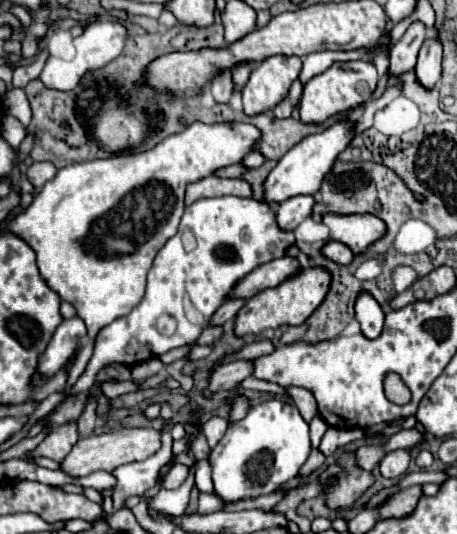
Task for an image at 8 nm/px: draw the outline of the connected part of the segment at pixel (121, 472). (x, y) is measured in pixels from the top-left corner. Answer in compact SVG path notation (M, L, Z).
M167 404L161 406L161 418L165 420L165 428L161 430L161 448L145 460L137 460L133 464L123 464L121 468L115 468L111 472L115 476L115 486L113 486L113 496L111 496L115 510L125 508L125 500L129 496L141 496L149 488L153 488L159 468L171 460L171 442L173 440L171 440L167 422L173 418L173 412Z

